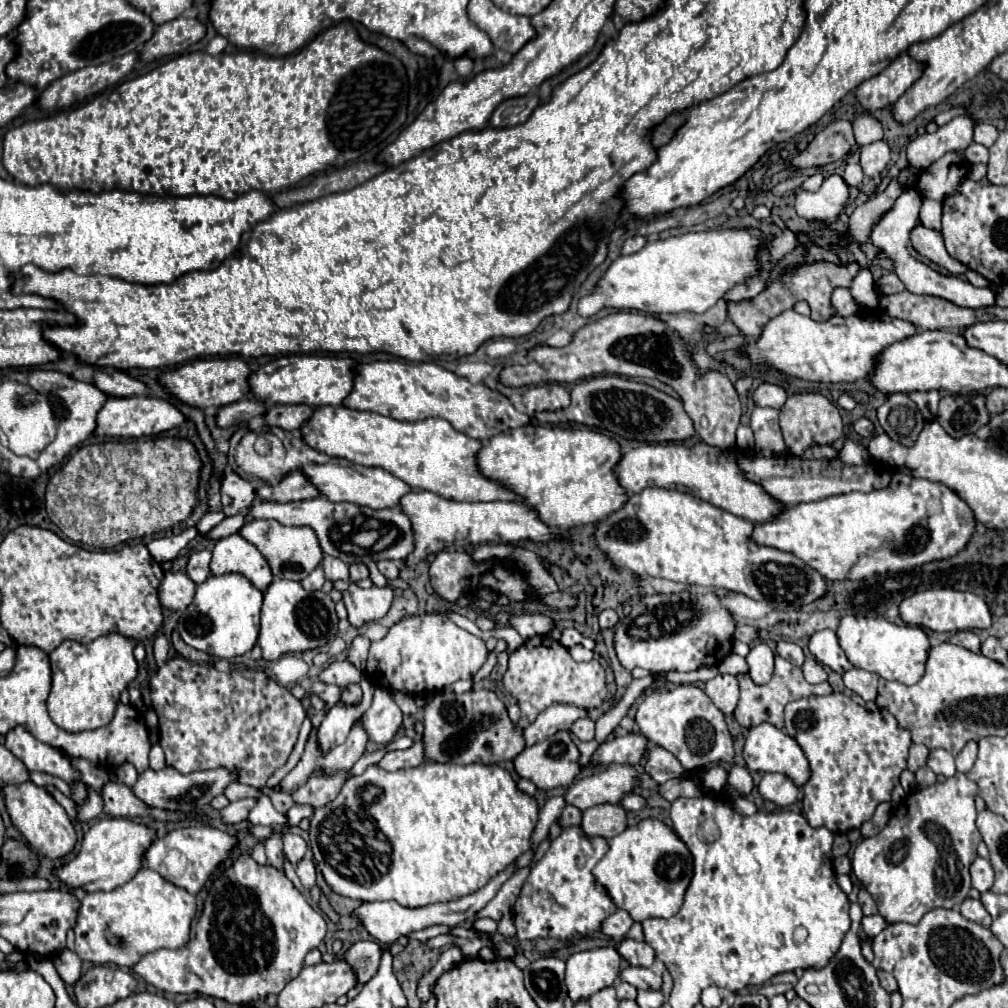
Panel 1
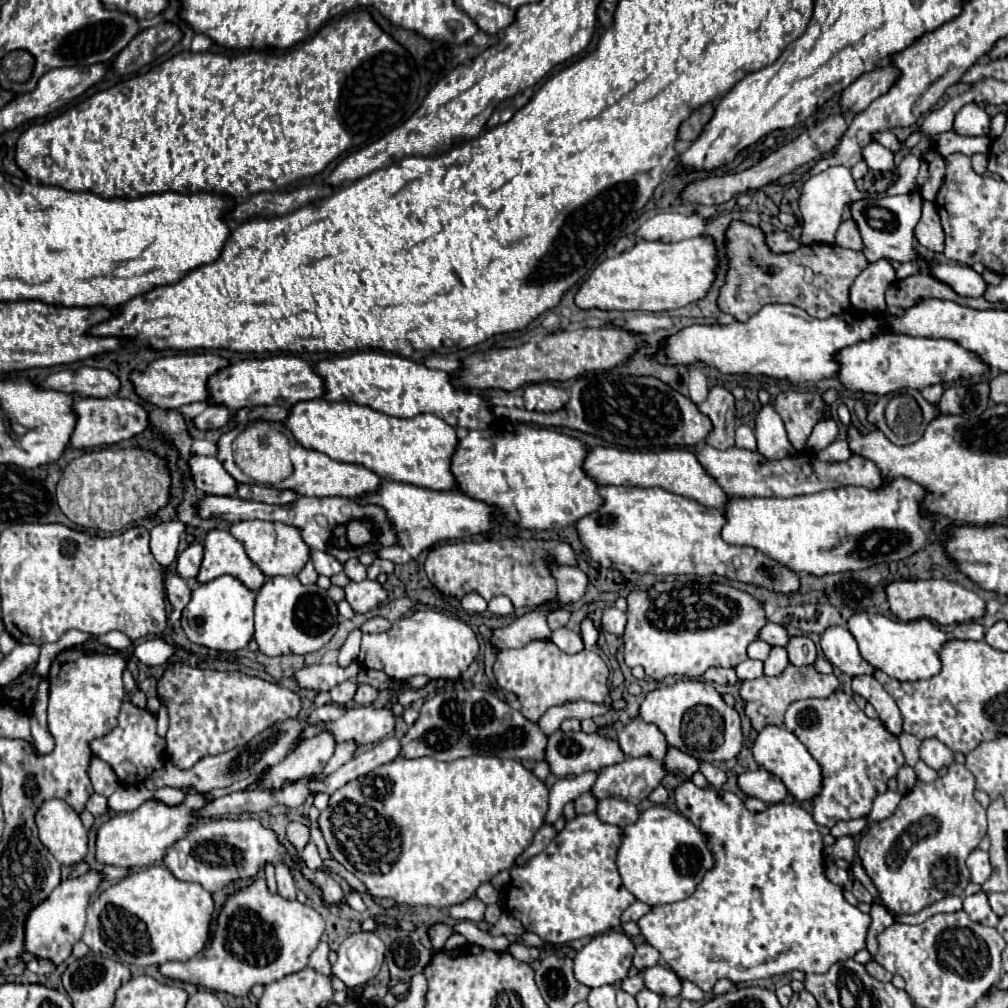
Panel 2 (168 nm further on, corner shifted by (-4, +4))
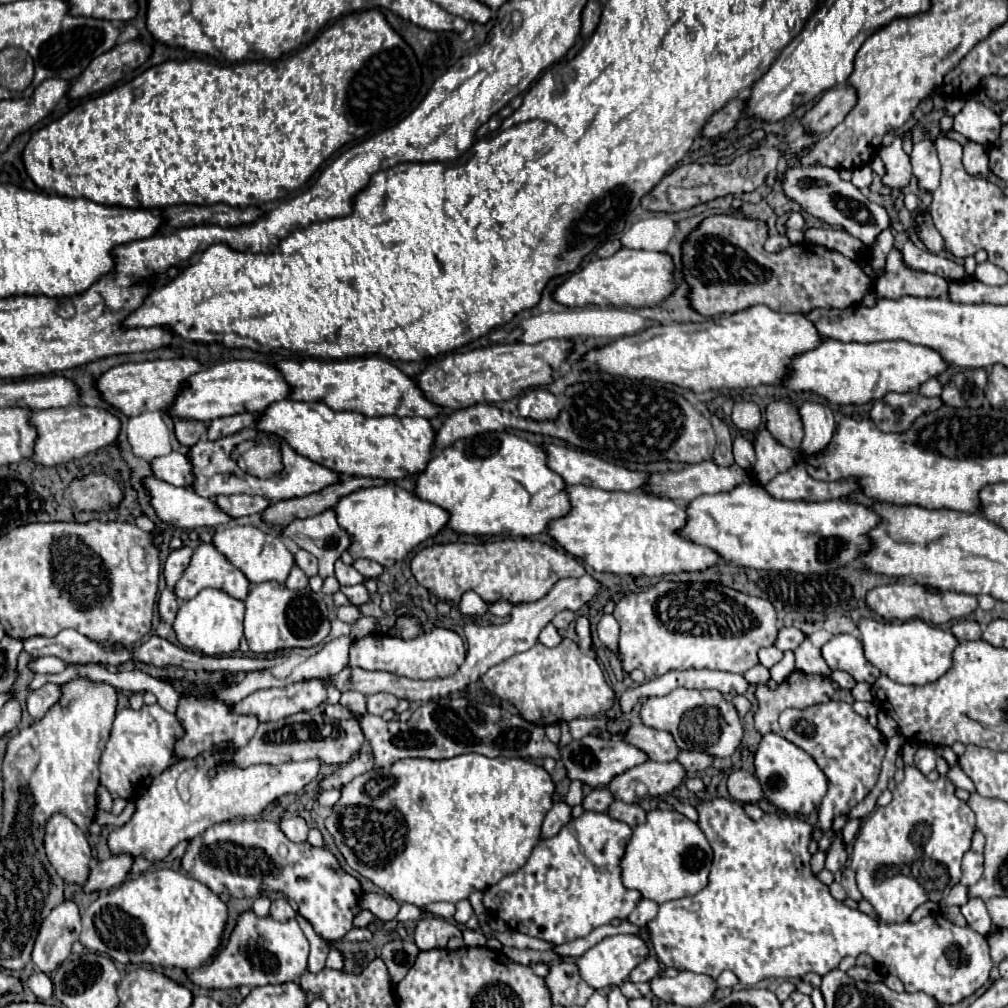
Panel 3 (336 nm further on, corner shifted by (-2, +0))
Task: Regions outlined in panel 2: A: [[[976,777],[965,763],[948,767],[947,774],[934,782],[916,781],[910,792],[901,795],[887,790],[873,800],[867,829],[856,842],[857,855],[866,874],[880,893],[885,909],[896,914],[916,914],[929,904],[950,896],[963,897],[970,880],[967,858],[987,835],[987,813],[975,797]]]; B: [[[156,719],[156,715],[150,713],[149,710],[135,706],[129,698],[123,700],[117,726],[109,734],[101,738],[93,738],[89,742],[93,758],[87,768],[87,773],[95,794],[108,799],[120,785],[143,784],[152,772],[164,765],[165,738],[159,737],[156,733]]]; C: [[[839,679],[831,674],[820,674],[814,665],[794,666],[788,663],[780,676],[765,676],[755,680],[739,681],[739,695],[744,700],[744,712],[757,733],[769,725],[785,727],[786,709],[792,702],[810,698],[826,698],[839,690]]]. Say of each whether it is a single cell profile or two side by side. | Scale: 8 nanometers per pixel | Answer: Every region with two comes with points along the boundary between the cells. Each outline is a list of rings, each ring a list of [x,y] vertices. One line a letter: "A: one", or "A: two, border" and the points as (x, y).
A: two, border (902, 795), (891, 814), (868, 826)
B: two, border (93, 757), (102, 759), (111, 768), (121, 784)
C: one

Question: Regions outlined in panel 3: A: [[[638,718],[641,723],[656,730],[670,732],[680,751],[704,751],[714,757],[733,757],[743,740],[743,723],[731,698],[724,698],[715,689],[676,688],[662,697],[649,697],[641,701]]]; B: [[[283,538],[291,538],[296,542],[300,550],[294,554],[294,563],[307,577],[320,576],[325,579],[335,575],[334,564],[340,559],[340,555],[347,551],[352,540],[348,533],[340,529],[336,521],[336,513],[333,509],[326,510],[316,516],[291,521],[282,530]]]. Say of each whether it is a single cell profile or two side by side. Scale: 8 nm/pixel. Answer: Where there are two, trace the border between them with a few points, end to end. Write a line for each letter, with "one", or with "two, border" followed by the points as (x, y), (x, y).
A: one
B: two, border (300, 549), (306, 549), (317, 560), (317, 574)

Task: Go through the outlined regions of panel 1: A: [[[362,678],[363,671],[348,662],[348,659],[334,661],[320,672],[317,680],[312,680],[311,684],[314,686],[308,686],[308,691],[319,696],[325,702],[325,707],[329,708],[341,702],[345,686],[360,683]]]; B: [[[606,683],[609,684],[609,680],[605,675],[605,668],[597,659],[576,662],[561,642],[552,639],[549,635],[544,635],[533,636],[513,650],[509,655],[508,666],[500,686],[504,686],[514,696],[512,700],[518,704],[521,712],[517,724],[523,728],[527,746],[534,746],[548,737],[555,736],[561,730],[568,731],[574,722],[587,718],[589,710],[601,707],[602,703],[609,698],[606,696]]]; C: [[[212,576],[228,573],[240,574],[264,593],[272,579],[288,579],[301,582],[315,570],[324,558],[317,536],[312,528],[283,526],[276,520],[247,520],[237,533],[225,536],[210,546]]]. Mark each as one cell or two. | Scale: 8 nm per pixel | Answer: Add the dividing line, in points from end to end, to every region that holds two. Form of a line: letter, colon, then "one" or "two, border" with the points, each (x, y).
A: two, border (317, 679), (326, 683), (334, 683), (341, 689)
B: two, border (588, 710), (571, 703), (552, 703), (523, 729)
C: two, border (236, 533), (239, 533), (259, 551), (267, 563), (273, 578)

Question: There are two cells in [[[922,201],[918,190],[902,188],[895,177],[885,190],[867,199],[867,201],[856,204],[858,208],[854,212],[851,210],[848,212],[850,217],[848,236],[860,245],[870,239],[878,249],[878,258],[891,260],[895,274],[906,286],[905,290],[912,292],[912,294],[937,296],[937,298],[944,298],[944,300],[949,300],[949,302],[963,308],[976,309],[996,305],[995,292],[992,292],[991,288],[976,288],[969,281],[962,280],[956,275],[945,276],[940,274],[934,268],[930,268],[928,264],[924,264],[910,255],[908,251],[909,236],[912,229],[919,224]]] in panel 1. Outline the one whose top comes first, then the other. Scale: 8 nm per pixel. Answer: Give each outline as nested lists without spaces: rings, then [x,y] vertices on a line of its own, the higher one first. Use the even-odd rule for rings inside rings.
[[[895,177],[886,186],[885,190],[877,195],[867,199],[867,201],[856,204],[858,208],[849,214],[848,236],[858,244],[864,244],[870,237],[872,225],[892,208],[894,201],[905,189],[900,186],[898,179]]]
[[[915,188],[905,189],[896,198],[892,208],[889,208],[888,212],[885,212],[880,220],[872,225],[869,239],[878,249],[878,258],[891,260],[895,274],[900,277],[900,280],[906,286],[905,290],[912,292],[912,294],[937,296],[937,298],[944,298],[944,300],[949,300],[949,302],[963,308],[976,309],[996,305],[995,292],[992,292],[991,288],[976,288],[969,281],[962,280],[956,275],[945,276],[940,274],[934,268],[930,268],[928,264],[924,264],[910,255],[908,251],[909,236],[912,229],[919,224],[919,212],[922,201],[923,199],[920,197],[918,190]]]

